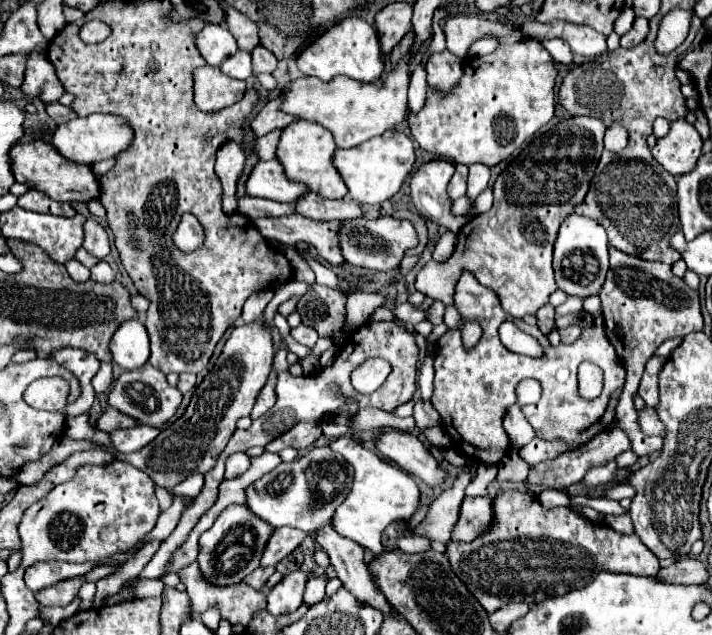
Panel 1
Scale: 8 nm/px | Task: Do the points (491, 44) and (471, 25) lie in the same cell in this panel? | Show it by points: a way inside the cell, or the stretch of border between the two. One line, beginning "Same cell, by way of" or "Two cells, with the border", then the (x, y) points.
Two cells, with the border (466, 58), (471, 45), (480, 38), (494, 36), (500, 44)

